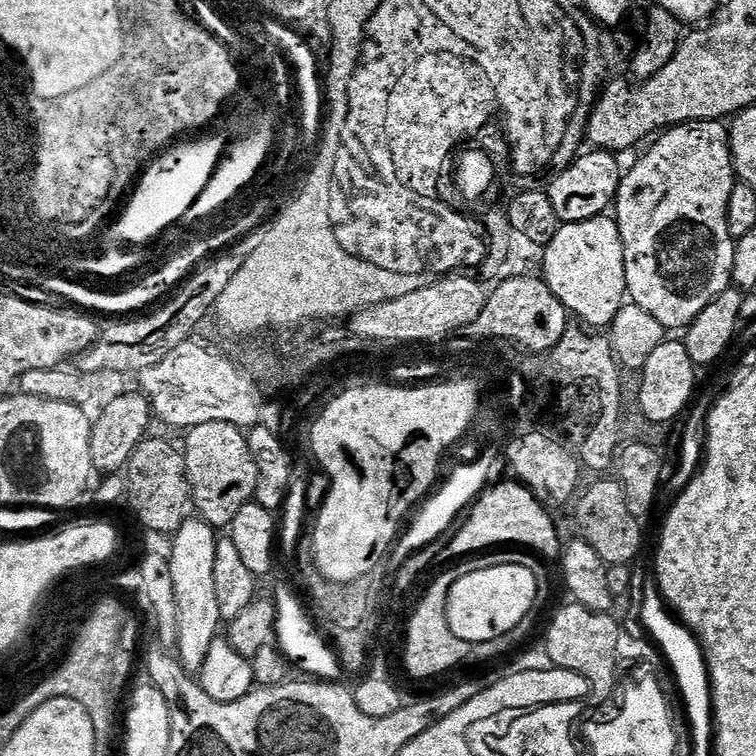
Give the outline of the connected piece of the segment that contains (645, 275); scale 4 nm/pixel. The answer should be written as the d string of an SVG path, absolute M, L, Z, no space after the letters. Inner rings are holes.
M696 120L693 124L677 124L667 129L663 134L655 137L654 143L656 145L629 172L627 169L621 175L620 188L616 191L614 201L614 219L624 247L626 286L628 287L626 296L631 303L642 306L642 310L646 310L646 314L652 315L665 330L672 330L672 328L687 330L694 322L694 318L698 318L698 314L702 314L702 310L706 310L706 306L710 306L710 302L714 302L714 298L718 298L718 294L722 294L722 290L733 287L732 271L734 270L736 241L732 239L730 230L726 226L726 206L730 202L730 194L738 180L732 167L730 132L721 121Z

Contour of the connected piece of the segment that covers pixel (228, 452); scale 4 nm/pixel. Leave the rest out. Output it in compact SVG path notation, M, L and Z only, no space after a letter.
M206 422L187 431L183 443L184 461L186 462L188 484L193 491L194 504L199 517L217 530L231 527L234 518L242 506L251 503L259 488L260 475L257 464L250 454L249 442L243 429L228 422Z

